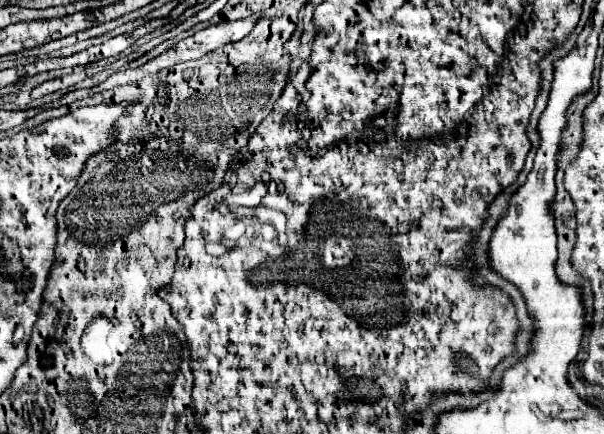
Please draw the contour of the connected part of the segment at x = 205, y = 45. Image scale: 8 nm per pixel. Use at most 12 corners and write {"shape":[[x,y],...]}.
{"shape":[[260,14],[222,22],[172,46],[174,60],[196,60],[238,42]]}

